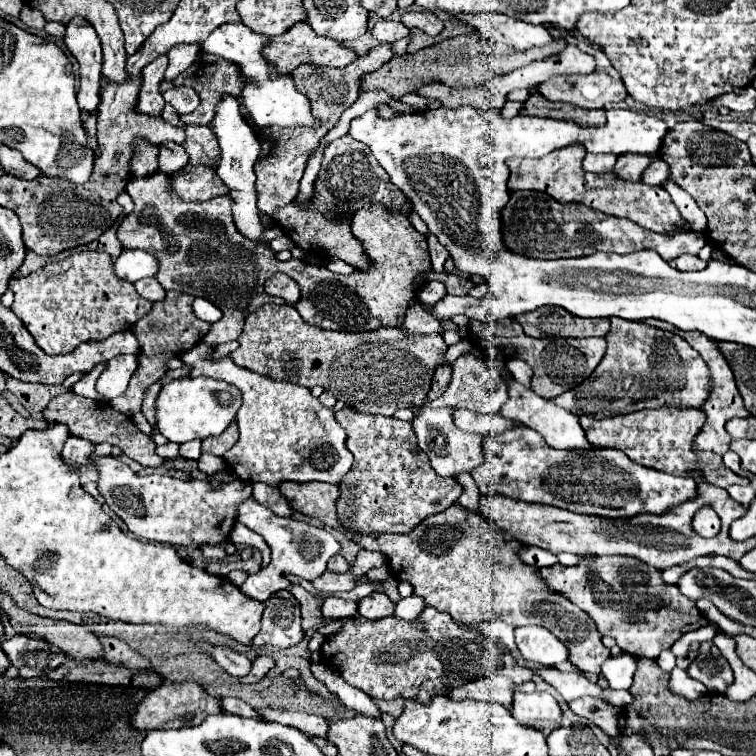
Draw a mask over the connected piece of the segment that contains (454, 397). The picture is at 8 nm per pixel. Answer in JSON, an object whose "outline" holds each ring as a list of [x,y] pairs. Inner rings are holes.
{"outline":[[[463,353],[453,365],[453,379],[447,387],[447,391],[435,399],[435,401],[427,401],[425,405],[429,407],[453,407],[453,409],[469,409],[469,411],[477,411],[477,413],[499,413],[503,403],[509,399],[507,391],[503,391],[503,379],[497,371],[489,369],[485,365],[485,361],[473,353]]]}

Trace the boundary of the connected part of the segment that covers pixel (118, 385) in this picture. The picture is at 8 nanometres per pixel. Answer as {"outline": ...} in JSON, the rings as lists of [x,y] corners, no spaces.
{"outline":[[[119,355],[107,361],[95,385],[97,393],[101,393],[101,397],[119,397],[127,389],[135,365],[137,365],[135,355]]]}

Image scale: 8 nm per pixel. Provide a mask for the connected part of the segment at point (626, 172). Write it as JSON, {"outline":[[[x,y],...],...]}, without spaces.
{"outline":[[[627,153],[627,155],[621,155],[615,163],[615,173],[623,179],[623,181],[641,181],[641,175],[643,171],[653,163],[657,161],[659,155],[639,155],[639,153]]]}

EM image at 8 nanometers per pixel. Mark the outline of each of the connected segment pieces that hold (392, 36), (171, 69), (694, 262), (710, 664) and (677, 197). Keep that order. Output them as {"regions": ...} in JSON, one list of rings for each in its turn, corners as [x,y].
{"regions":[[[[379,19],[373,27],[373,37],[381,43],[395,43],[397,39],[409,35],[409,27],[405,27],[401,21],[391,21],[391,19]]],[[[175,45],[167,51],[169,57],[169,67],[165,71],[165,81],[175,81],[179,73],[183,73],[185,69],[191,67],[191,63],[195,61],[199,53],[199,45]]],[[[685,253],[685,255],[679,255],[679,257],[671,259],[669,265],[679,269],[679,271],[701,271],[701,269],[705,269],[707,263],[703,263],[697,255],[687,255]]],[[[711,653],[699,655],[689,665],[687,673],[693,679],[701,681],[713,693],[725,693],[725,689],[733,683],[733,669],[723,655],[719,655],[719,657],[711,655]]],[[[667,181],[664,188],[670,194],[673,203],[678,208],[681,216],[689,225],[690,230],[703,232],[706,230],[707,218],[698,207],[695,200],[673,181]]]]}

